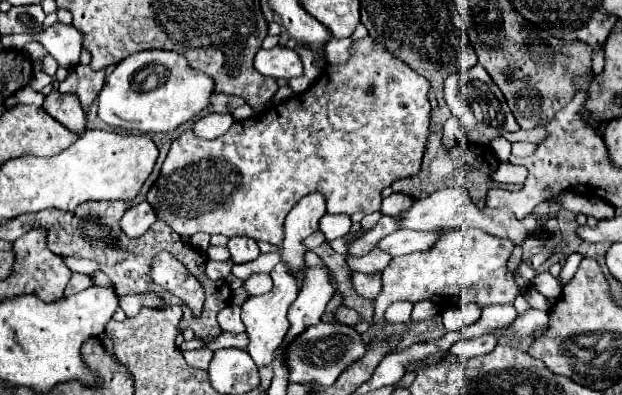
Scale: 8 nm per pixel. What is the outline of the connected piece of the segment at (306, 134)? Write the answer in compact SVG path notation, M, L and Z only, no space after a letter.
M364 36L362 40L356 40L350 48L350 60L346 64L328 64L324 68L324 74L302 94L296 94L284 102L278 102L274 106L270 106L264 114L246 120L246 122L234 122L230 126L230 130L226 134L222 134L216 140L202 140L198 138L192 130L184 132L182 136L178 136L172 146L170 152L164 160L162 166L162 174L158 178L158 182L152 186L152 190L148 192L148 202L152 204L152 208L156 208L158 218L168 220L168 224L172 224L172 228L180 234L180 236L192 236L196 232L206 232L206 234L224 234L224 236L248 236L254 238L256 242L264 240L270 244L278 244L284 238L284 218L288 216L288 212L292 210L292 206L304 198L306 194L318 192L324 194L326 204L328 204L328 212L330 214L354 214L354 212L364 212L364 214L372 214L380 208L380 192L384 188L388 188L394 180L398 178L408 178L418 174L420 170L420 162L422 162L422 154L424 154L424 146L426 146L426 138L428 138L428 120L430 120L430 102L428 102L428 90L430 84L428 80L420 74L416 74L408 64L404 64L402 60L398 60L396 56L392 56L382 44L378 44L372 36Z

